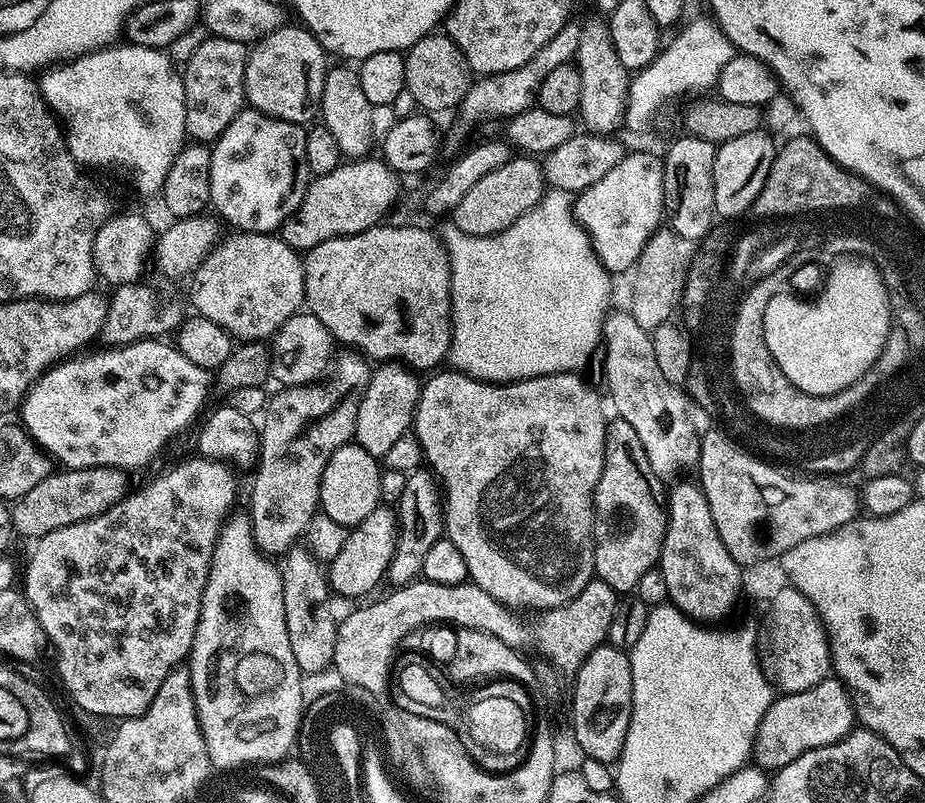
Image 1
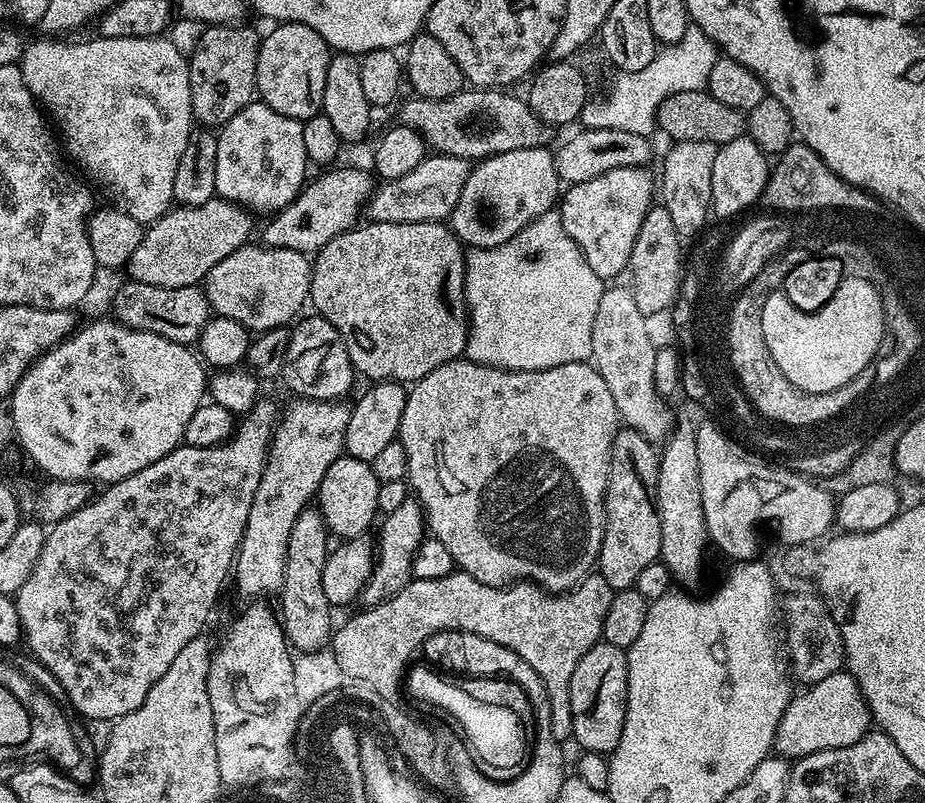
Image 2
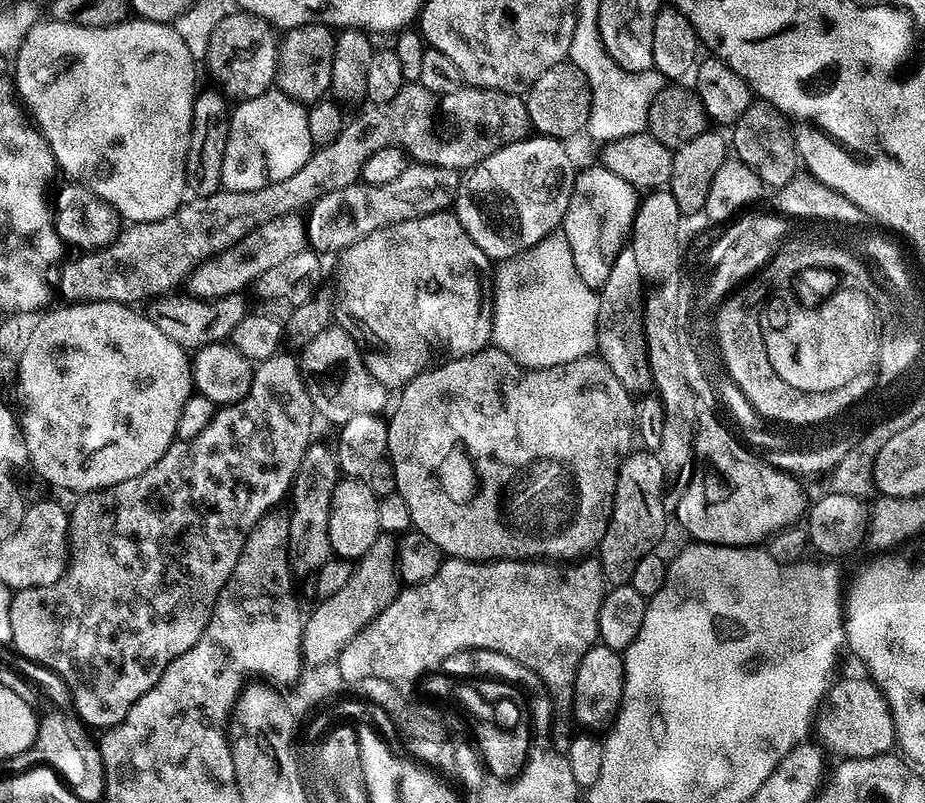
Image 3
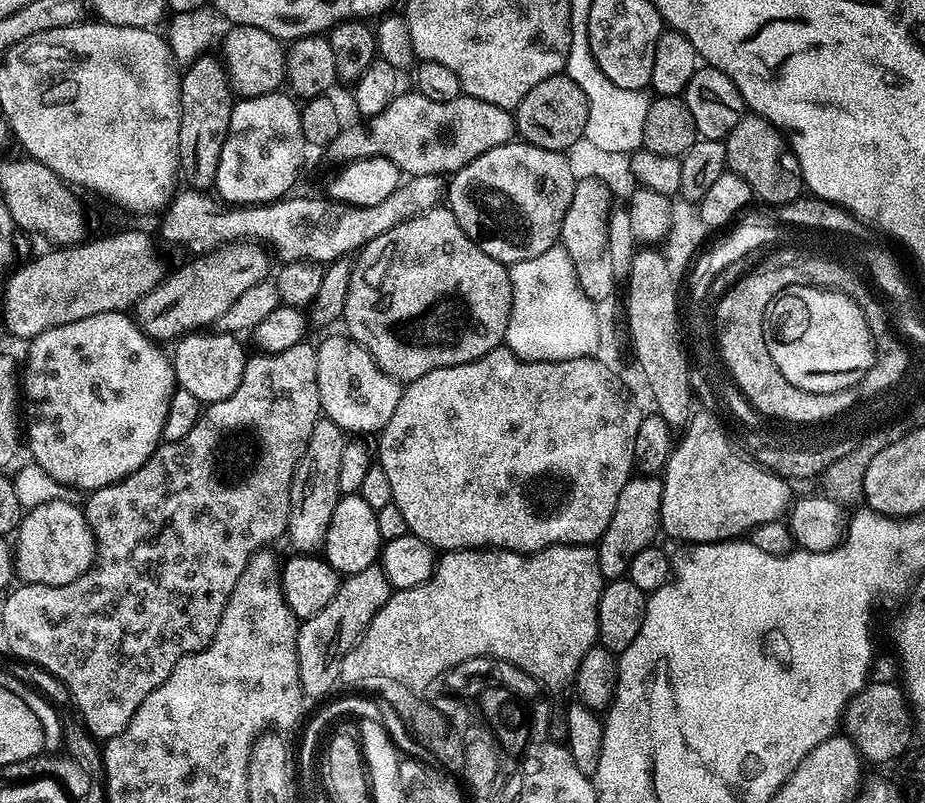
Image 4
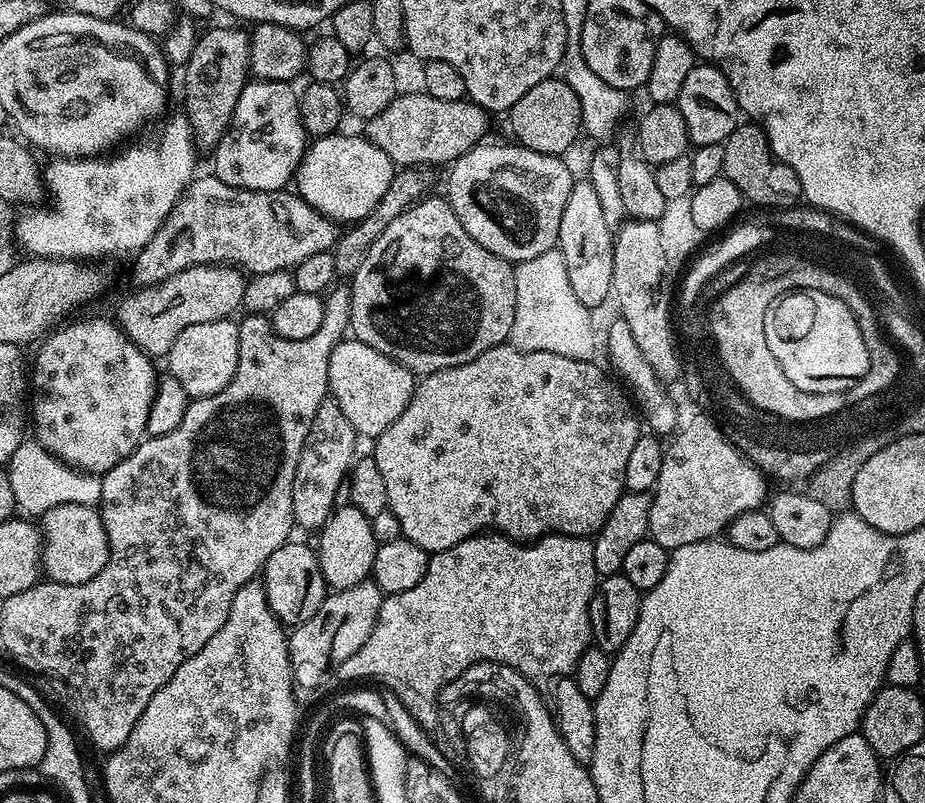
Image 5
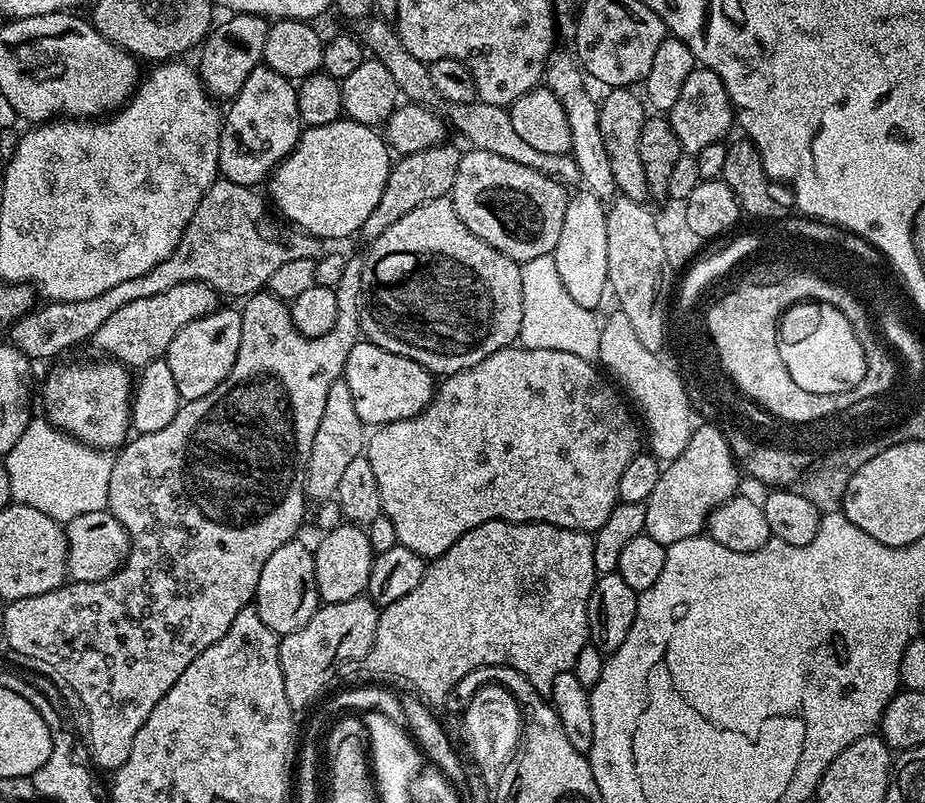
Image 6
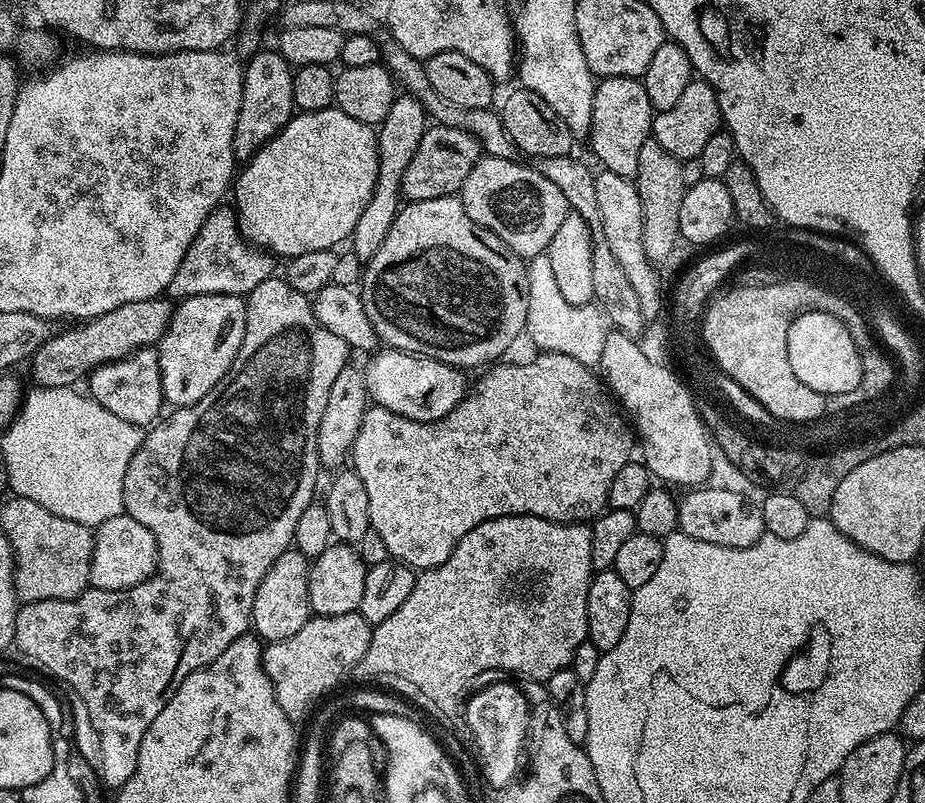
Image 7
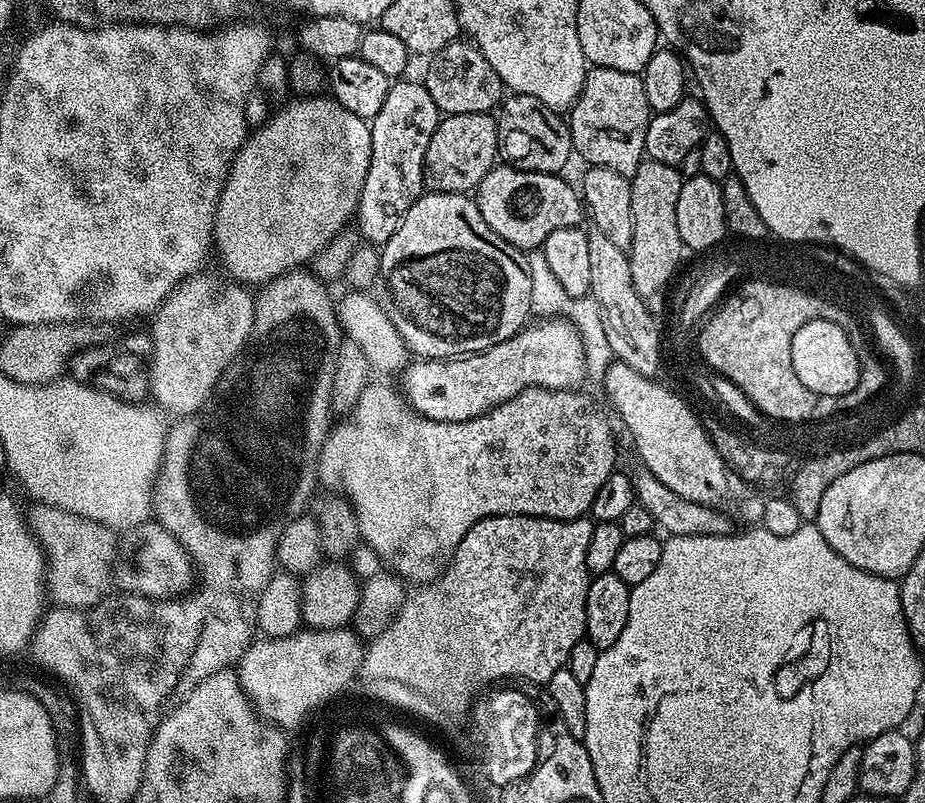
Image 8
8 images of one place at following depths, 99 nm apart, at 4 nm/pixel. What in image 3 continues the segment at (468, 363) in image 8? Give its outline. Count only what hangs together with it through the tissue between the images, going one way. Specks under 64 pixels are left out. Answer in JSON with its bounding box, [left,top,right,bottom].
[298,326,389,426]

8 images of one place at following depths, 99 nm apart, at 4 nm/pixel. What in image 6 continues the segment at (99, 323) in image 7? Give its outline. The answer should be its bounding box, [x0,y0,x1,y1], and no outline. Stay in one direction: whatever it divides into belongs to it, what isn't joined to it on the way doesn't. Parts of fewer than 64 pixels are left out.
[94,280,218,370]

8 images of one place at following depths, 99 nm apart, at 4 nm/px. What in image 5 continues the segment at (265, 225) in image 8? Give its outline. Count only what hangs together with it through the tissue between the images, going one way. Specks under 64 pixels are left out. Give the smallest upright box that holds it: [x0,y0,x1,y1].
[294,134,394,222]

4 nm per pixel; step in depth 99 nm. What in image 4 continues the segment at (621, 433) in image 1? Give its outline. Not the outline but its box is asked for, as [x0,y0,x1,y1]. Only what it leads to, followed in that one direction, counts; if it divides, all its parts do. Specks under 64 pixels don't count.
[596,474,662,581]

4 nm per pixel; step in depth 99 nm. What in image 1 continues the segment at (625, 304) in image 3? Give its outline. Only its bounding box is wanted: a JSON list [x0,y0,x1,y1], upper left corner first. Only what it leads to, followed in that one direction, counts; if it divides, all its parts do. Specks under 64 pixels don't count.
[602,311,700,478]

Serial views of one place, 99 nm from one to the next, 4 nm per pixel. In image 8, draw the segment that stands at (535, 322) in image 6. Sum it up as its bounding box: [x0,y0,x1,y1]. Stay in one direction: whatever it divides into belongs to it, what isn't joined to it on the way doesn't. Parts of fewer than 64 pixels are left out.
[527,251,614,377]

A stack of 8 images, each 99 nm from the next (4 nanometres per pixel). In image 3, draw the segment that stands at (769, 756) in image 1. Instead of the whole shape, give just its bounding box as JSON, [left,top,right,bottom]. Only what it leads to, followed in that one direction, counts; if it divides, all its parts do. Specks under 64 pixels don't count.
[814,676,896,760]

